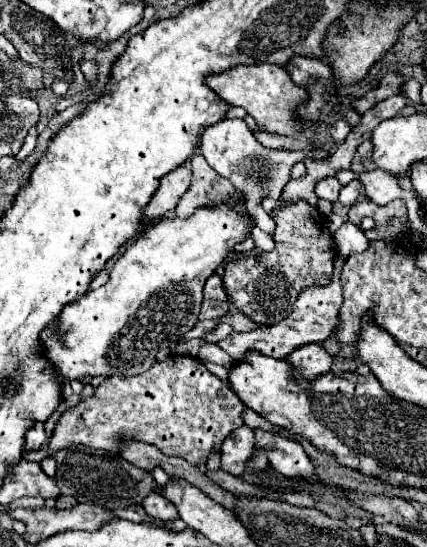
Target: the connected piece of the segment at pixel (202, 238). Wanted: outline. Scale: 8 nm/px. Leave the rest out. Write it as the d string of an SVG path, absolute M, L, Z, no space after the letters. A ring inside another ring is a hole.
M238 192L236 200L230 200L230 202L222 202L222 204L216 204L216 206L200 206L194 210L194 214L186 216L186 218L164 218L160 220L158 224L154 224L152 228L148 228L114 264L112 272L110 272L110 280L100 286L98 290L88 290L80 300L76 302L70 302L62 314L60 314L60 322L56 328L48 328L42 332L42 344L46 348L46 356L48 360L52 362L56 374L60 376L60 380L68 380L68 378L84 378L84 376L134 376L134 374L140 374L144 370L148 370L154 362L156 362L156 354L158 350L162 348L170 348L174 342L178 342L196 322L198 322L198 314L200 314L200 304L202 304L202 288L204 288L204 282L206 278L210 278L214 274L214 270L224 262L224 258L234 250L236 244L242 244L248 236L250 236L250 224L252 224L252 216L248 214L246 210L246 198L242 192Z

